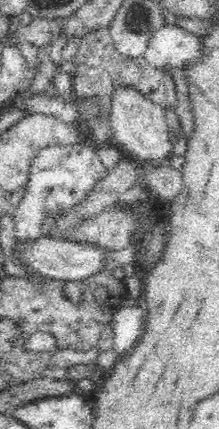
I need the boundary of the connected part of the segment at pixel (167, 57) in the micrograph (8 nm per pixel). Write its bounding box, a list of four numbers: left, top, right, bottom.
[144,23,201,73]

